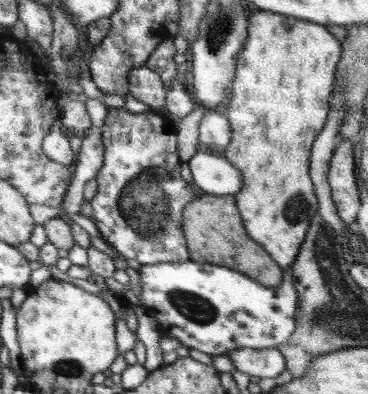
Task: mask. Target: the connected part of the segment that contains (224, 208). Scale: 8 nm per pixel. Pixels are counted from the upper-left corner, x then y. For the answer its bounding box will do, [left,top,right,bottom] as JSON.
[184,192,285,287]

